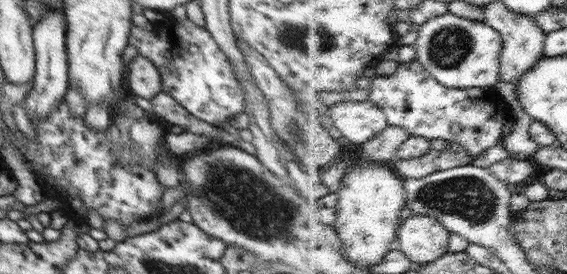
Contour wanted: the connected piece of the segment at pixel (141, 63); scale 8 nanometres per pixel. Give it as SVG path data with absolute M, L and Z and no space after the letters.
M138 54L128 65L129 74L125 76L131 92L149 101L163 90L159 72L152 63L149 58Z

